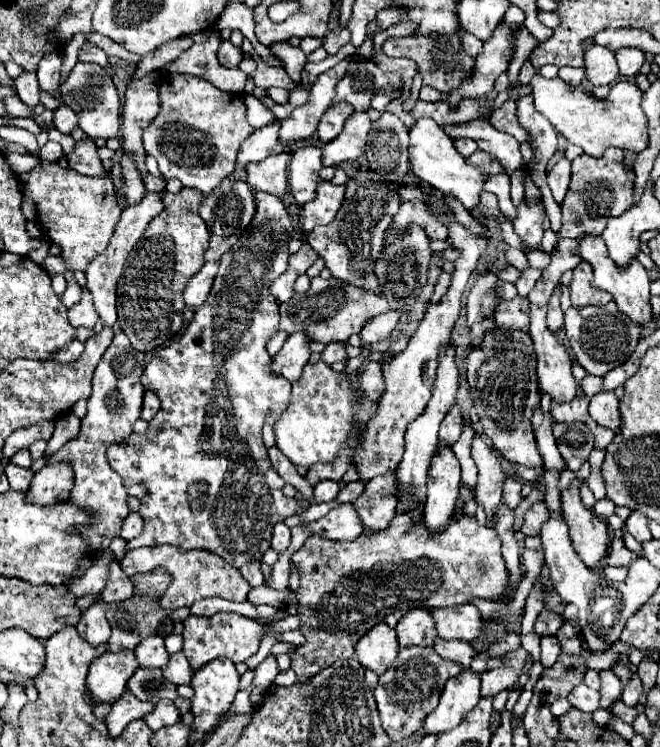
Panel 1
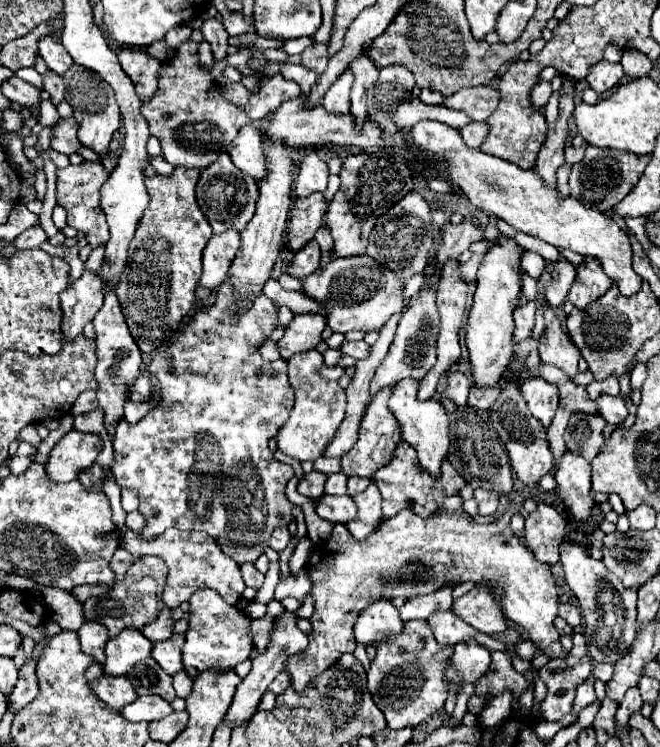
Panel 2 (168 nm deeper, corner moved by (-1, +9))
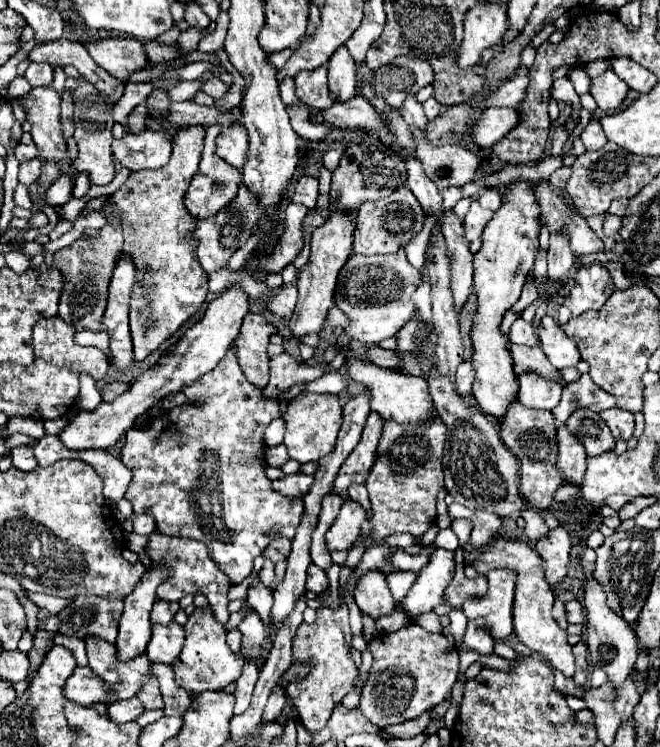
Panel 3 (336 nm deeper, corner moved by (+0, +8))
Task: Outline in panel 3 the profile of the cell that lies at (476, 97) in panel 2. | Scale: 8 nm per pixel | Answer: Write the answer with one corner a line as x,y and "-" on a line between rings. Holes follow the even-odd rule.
516,75
516,77
512,77
512,81
506,81
504,85
500,85
500,89
496,89
496,93
490,93
486,97
486,107
500,107
500,105
516,107
524,101
526,89
528,89
528,77

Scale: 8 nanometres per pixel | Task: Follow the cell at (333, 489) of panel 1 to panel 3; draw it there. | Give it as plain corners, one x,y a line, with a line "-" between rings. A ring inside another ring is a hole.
302,473
286,475
282,479
272,481
274,491
282,495
290,495
290,497
304,497
310,487
312,487
312,475
302,475

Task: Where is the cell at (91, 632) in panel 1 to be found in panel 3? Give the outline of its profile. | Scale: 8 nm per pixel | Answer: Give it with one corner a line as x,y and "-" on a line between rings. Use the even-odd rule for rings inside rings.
86,641
86,653
92,673
106,683
108,699
104,703
134,697
150,677
146,653
122,663
116,659
116,647
108,641

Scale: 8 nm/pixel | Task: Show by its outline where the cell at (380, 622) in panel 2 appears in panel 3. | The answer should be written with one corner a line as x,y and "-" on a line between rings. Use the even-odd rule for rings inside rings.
372,569
358,577
354,587
354,599
360,611
370,615
374,621
394,611
394,597
386,585
386,573
380,569

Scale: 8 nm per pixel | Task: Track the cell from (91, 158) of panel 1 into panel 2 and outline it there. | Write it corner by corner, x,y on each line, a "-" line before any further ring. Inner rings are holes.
61,118
55,126
53,126
53,138
51,138
51,148
61,152
61,154
73,154
79,152
81,142
77,138
77,122
75,118

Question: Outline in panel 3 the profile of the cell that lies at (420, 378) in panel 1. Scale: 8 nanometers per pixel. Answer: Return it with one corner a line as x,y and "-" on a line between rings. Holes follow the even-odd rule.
370,413
362,431
362,437
358,445
352,449
352,453
346,457
346,461
340,467
340,473
334,481
332,493
342,495
350,489
352,483
366,483
368,471
372,469
372,461
376,461
376,445
380,439
380,429
382,429
382,419
376,417
376,413

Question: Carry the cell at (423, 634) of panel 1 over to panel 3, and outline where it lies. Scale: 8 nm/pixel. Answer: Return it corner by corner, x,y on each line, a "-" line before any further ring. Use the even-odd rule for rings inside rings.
436,549
430,563
418,573
416,583
406,593
402,605
408,613
420,615
432,611
432,607
444,603
444,589
456,573
454,551

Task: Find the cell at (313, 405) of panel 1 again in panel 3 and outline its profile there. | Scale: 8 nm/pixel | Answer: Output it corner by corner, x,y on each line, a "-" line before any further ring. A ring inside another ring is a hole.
306,393
306,395
298,395
288,403
282,419
286,421
286,433
282,443
286,445
290,459
298,463
308,463
308,461
318,461
320,457
328,455
334,449
336,435
342,423
342,407
336,395

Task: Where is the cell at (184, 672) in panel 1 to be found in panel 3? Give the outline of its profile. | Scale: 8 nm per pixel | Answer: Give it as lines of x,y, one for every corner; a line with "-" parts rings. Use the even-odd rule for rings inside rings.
170,621
168,625
154,625
152,639
148,641
146,647
146,655
150,657
152,663
160,661
172,665
182,645
184,645
184,629
176,621

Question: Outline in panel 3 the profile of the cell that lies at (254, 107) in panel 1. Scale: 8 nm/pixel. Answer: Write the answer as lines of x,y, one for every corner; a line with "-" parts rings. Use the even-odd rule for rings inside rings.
210,77
210,79
206,79
206,81
202,81
202,87
200,87
204,93
208,93
210,97
214,97
214,99
220,99
226,91
228,91
228,85
226,83
222,83
218,77

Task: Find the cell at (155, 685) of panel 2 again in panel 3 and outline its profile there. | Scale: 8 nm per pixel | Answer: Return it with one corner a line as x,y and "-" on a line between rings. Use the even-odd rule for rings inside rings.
150,675
150,679
146,681
144,689
140,689
138,699
144,703
144,709
146,709
146,711
162,709
164,701
162,701
162,693
160,693
160,687
156,685
156,677
154,677
154,675

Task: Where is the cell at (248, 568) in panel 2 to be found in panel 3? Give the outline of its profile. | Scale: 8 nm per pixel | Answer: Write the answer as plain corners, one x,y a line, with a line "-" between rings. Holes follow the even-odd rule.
260,583
260,585
252,587
252,589
248,589
246,599
252,605
252,609
260,615
264,625
272,627
272,591

